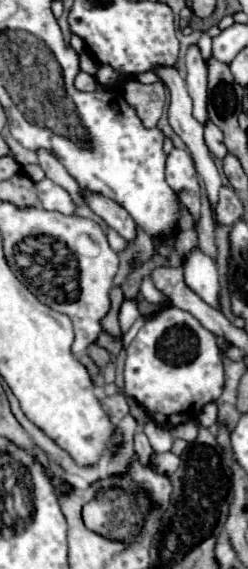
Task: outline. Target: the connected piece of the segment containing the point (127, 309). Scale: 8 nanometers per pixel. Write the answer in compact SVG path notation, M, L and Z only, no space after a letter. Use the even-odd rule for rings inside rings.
M124 300L122 308L120 308L120 328L122 328L122 334L130 330L130 326L134 324L136 318L138 318L136 302L132 302L132 300Z

